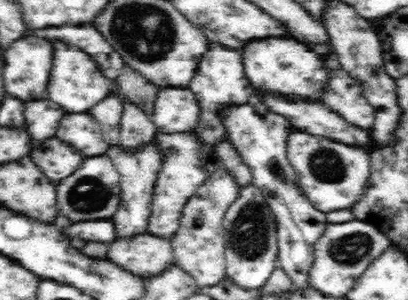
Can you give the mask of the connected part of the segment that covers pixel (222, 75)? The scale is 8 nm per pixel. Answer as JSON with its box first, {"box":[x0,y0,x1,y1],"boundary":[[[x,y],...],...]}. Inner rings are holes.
{"box":[188,44,255,146],"boundary":[[[210,44],[210,52],[202,55],[202,62],[198,63],[198,76],[190,80],[188,88],[198,100],[200,113],[199,124],[194,128],[194,133],[199,142],[204,146],[216,146],[217,143],[225,142],[226,136],[223,113],[226,104],[240,106],[240,104],[253,103],[255,86],[246,78],[242,70],[242,57],[240,52],[234,52],[230,48],[222,48],[220,44]]]}

